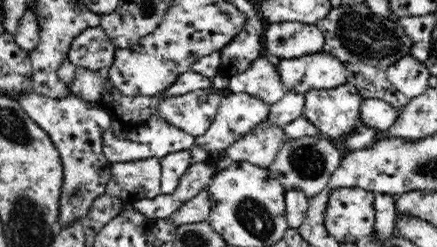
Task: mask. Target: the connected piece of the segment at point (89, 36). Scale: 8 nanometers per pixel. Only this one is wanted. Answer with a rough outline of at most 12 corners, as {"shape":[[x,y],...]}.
{"shape":[[98,26],[70,43],[77,67],[104,72],[114,60],[114,43]]}

